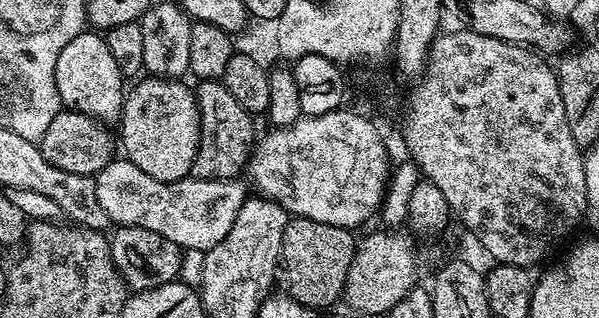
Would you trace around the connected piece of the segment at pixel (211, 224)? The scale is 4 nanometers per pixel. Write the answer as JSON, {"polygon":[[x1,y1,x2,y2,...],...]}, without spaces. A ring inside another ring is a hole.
{"polygon":[[112,159,95,177,97,199,116,226,147,228,184,251,212,249,233,227,245,200,242,180,200,181,188,175,181,181,158,181,126,159]]}

